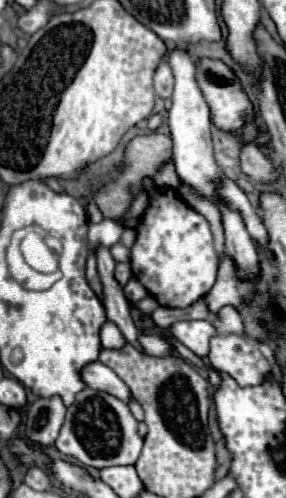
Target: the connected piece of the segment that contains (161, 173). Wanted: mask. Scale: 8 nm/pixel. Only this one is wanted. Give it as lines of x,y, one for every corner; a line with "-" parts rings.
172,159
166,161
166,163
162,163
162,167
160,167
160,169
156,171
156,175
154,175
154,183
156,183
158,187
162,187
162,185
178,187
178,185
180,185
180,179
178,179
178,175
176,175
176,169
174,169

